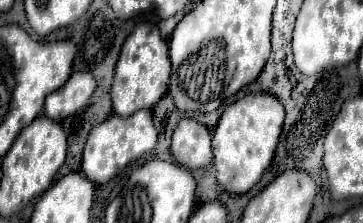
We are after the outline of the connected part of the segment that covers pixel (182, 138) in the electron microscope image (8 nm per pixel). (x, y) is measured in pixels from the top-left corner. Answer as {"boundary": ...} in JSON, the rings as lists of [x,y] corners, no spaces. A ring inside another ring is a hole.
{"boundary":[[[182,119],[174,129],[170,151],[174,159],[186,169],[200,169],[212,161],[210,139],[212,135],[202,123],[194,119]]]}

